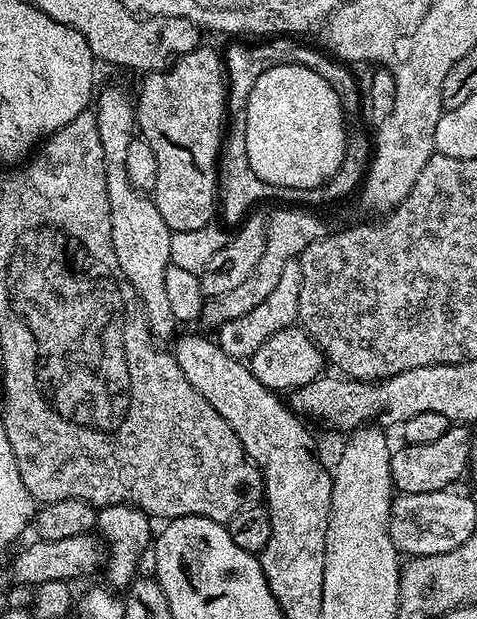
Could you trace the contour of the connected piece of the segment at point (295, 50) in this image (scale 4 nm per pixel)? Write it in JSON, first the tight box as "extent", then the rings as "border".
{"extent":[225,35,364,115],"border":[[[274,35],[269,39],[262,39],[259,41],[262,41],[259,43],[259,45],[234,45],[230,50],[225,50],[225,68],[229,70],[231,74],[238,73],[240,80],[247,80],[246,82],[249,82],[252,75],[257,75],[263,73],[264,71],[268,71],[272,66],[274,66],[275,63],[303,65],[312,71],[316,71],[316,75],[320,75],[324,79],[328,79],[328,83],[334,88],[336,95],[340,99],[343,113],[347,115],[353,115],[353,113],[358,115],[362,113],[364,93],[360,88],[360,85],[358,89],[358,81],[356,78],[354,78],[354,73],[352,70],[350,70],[353,68],[351,68],[349,64],[335,59],[329,52],[323,51],[321,48],[318,50],[313,49],[313,47],[310,45],[301,45],[301,43],[298,42],[301,40],[295,39],[290,35]]]}

